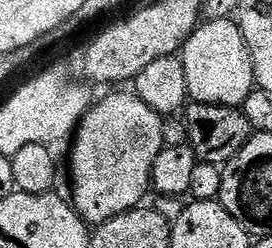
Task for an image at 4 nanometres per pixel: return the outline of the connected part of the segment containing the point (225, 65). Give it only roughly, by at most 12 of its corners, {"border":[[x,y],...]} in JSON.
{"border":[[233,19],[199,23],[180,49],[195,104],[237,108],[256,87]]}

